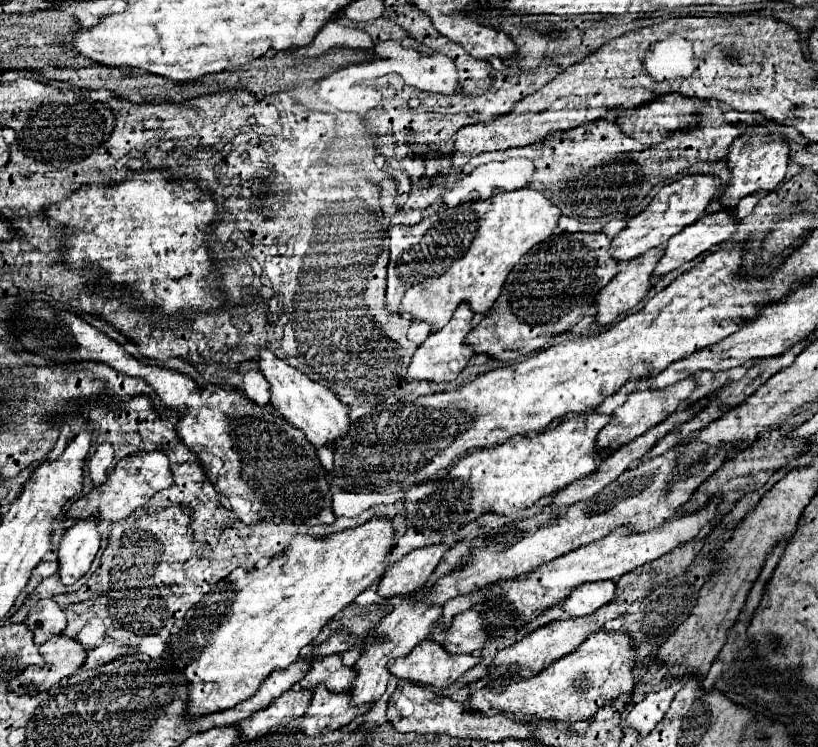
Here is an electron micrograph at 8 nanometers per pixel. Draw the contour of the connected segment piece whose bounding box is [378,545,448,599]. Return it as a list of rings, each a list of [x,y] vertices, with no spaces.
[[[428,545],[404,555],[398,563],[386,569],[380,581],[378,595],[388,599],[420,591],[426,585],[428,577],[438,567],[438,563],[442,561],[446,549],[448,549],[446,545]]]

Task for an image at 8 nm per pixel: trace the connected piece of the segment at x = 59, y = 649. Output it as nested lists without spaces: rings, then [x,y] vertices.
[[[58,635],[58,637],[50,639],[50,641],[46,641],[44,645],[40,645],[40,655],[44,657],[46,665],[44,667],[24,669],[18,677],[10,679],[8,681],[8,689],[10,691],[14,691],[14,693],[28,693],[28,695],[34,695],[34,693],[40,693],[40,691],[48,691],[52,685],[60,683],[64,677],[72,677],[84,665],[84,661],[86,661],[86,647],[80,645],[74,639]]]

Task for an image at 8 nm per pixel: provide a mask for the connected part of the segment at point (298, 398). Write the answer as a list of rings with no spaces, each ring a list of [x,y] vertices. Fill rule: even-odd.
[[[260,349],[260,371],[270,383],[272,405],[290,425],[300,429],[314,447],[324,447],[346,437],[352,423],[348,415],[350,409],[344,403],[340,403],[340,399],[330,389],[316,381],[310,381],[304,373],[278,359],[270,349]]]

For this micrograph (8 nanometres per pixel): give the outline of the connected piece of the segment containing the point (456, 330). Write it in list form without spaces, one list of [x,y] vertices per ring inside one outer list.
[[[462,303],[462,305],[454,311],[450,323],[448,323],[442,331],[432,333],[432,335],[416,349],[416,353],[412,355],[412,361],[410,361],[410,367],[408,367],[408,373],[406,373],[404,379],[406,379],[406,381],[430,381],[430,383],[454,381],[454,379],[460,375],[460,371],[466,367],[468,359],[474,355],[474,353],[470,353],[470,349],[466,349],[466,345],[462,345],[466,333],[470,333],[470,329],[472,329],[472,317],[474,317],[474,313],[468,309],[466,303]]]

